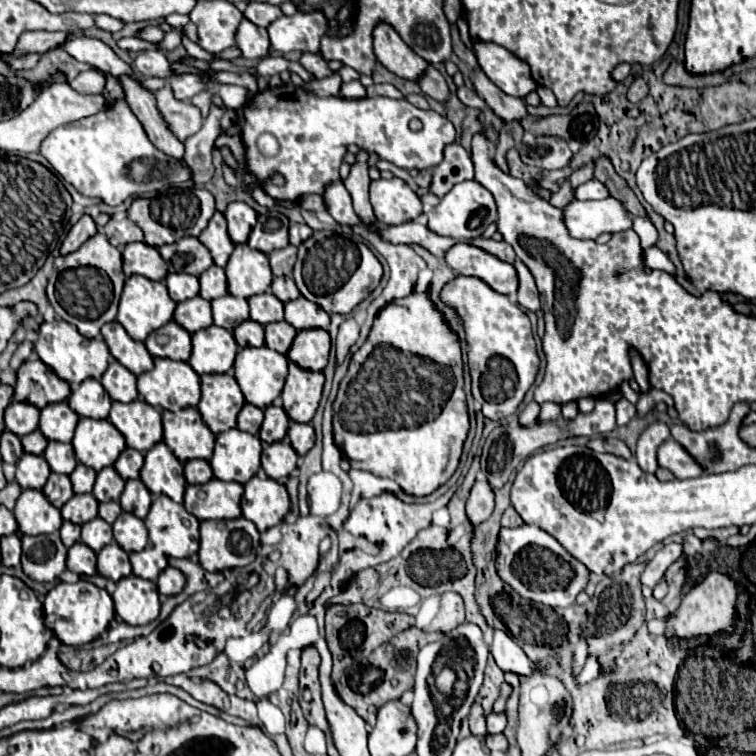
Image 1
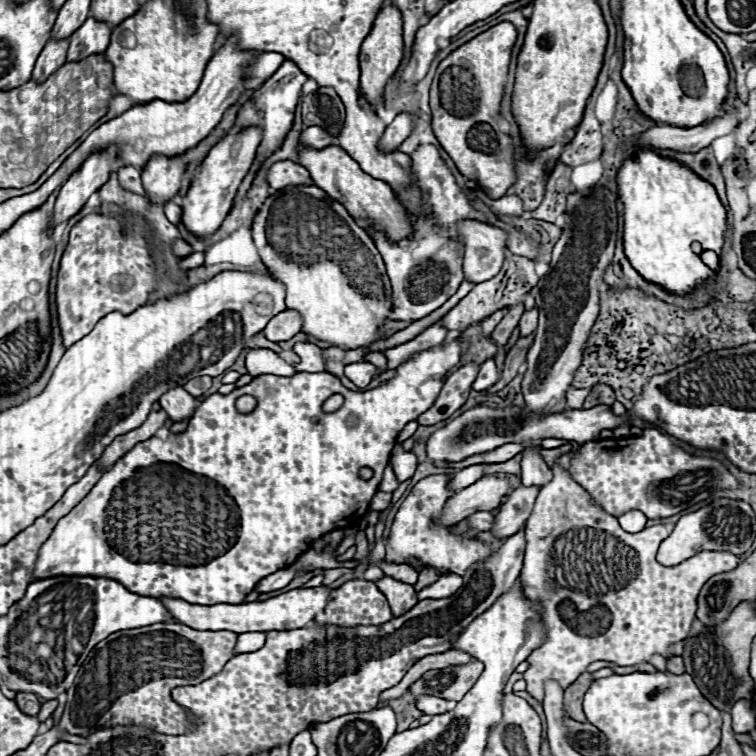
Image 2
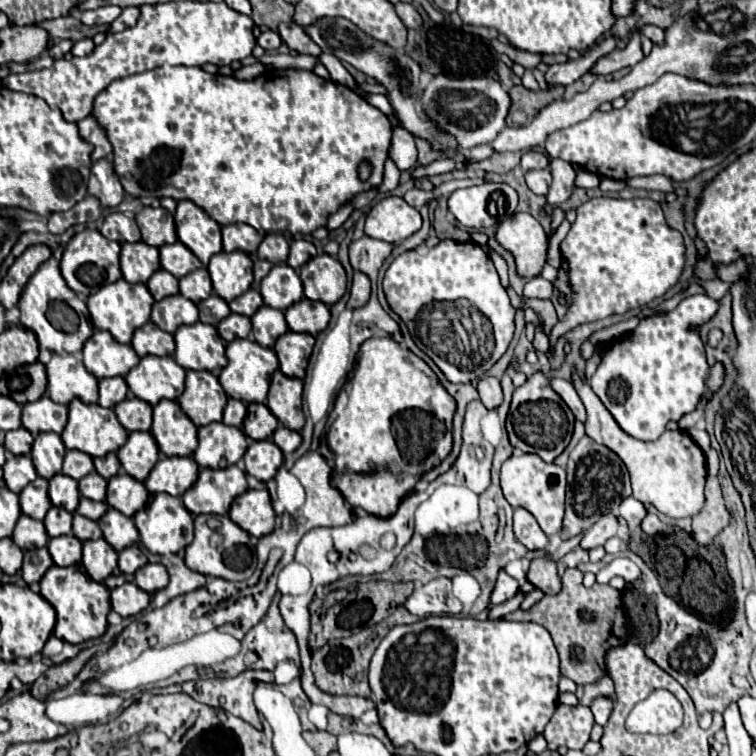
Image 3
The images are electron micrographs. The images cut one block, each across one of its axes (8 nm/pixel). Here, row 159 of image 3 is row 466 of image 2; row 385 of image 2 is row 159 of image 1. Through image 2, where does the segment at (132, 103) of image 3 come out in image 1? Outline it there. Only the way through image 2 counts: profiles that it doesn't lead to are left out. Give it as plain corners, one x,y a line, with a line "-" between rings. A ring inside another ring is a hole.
288,84
258,92
248,106
238,110
238,122
242,126
248,168
256,174
258,184
262,184
262,188
276,200
298,200
304,194
322,194
326,184
340,180
338,168
350,144
364,148
368,154
378,154
380,160
388,160
398,168
422,170
438,166
438,162
442,162
442,150
450,142
456,142
454,124
446,116
434,110
420,110
406,98
318,98
-
412,118
422,120
422,128
416,132
408,128
-
264,132
276,134
280,144
276,156
264,156
258,150
256,140
-
276,172
284,178
282,186
270,182

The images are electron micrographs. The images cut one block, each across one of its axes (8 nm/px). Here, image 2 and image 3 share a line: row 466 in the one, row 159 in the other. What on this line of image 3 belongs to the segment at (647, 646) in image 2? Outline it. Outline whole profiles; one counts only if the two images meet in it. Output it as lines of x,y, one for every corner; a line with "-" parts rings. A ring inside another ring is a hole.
554,158
550,162
550,174
552,174
552,184
548,188
546,198
548,198
550,206
558,206
570,198
570,194
574,190
576,172
570,162
562,162
560,158

